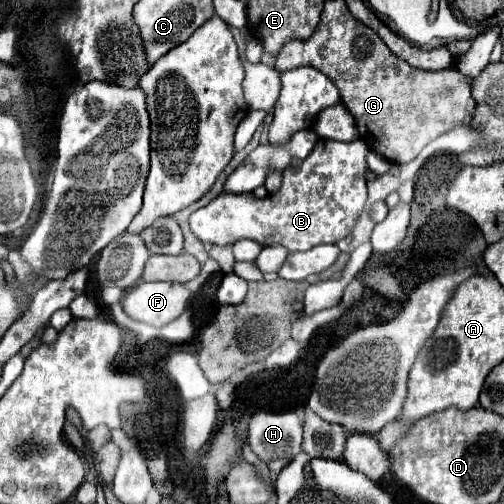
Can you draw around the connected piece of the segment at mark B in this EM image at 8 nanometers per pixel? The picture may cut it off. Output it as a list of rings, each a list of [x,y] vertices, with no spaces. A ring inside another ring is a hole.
[[[320,140],[318,146],[312,150],[310,158],[306,162],[292,162],[282,174],[282,188],[276,194],[268,194],[264,200],[254,198],[252,194],[222,194],[216,200],[212,200],[208,206],[196,210],[190,216],[190,228],[192,232],[208,244],[232,244],[240,238],[252,238],[262,246],[282,244],[290,252],[296,250],[310,250],[318,244],[336,244],[338,240],[346,238],[358,216],[364,210],[366,202],[366,152],[368,146],[360,140],[354,142],[336,142],[336,140]]]

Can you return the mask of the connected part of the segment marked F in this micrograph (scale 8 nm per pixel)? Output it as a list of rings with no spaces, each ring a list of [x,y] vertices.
[[[140,282],[126,292],[122,308],[134,320],[164,326],[186,310],[190,294],[178,282]]]

